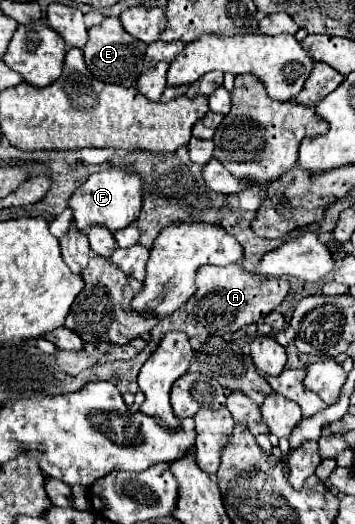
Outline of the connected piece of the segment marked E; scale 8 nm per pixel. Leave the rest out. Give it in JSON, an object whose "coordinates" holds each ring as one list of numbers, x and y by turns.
{"coordinates":[[106,17,100,25,94,25,88,29,88,43,82,51,84,51,86,67,96,79,104,83,116,83,122,87,134,87,136,79,142,73,146,45,134,39,132,35,128,35,118,17]]}

